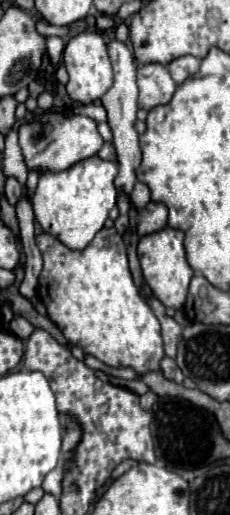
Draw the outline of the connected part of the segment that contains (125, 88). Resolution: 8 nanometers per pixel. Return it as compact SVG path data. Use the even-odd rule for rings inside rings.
M112 39L108 43L108 57L112 61L114 69L114 85L102 95L102 105L108 111L108 125L114 135L114 147L118 153L118 177L116 177L116 187L120 191L130 193L134 183L136 183L136 167L140 165L140 145L138 145L138 133L134 129L136 123L136 111L138 111L138 87L136 87L136 61L132 49L118 41Z

